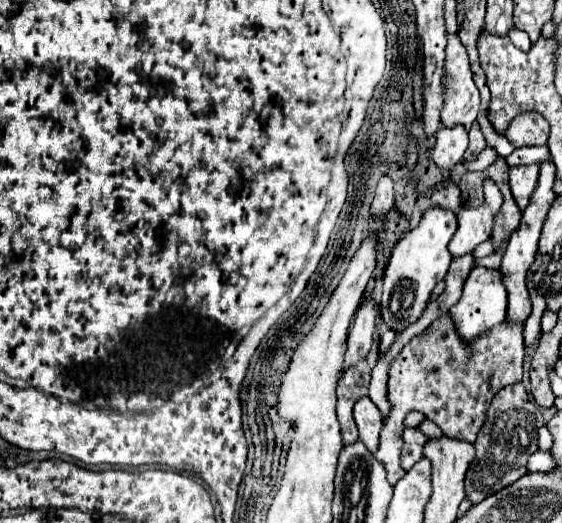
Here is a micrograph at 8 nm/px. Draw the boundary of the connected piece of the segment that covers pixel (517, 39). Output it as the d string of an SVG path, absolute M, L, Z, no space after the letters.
M513 29L513 33L509 33L511 42L522 51L528 52L531 48L531 41L527 37L527 33L521 33L519 29Z

